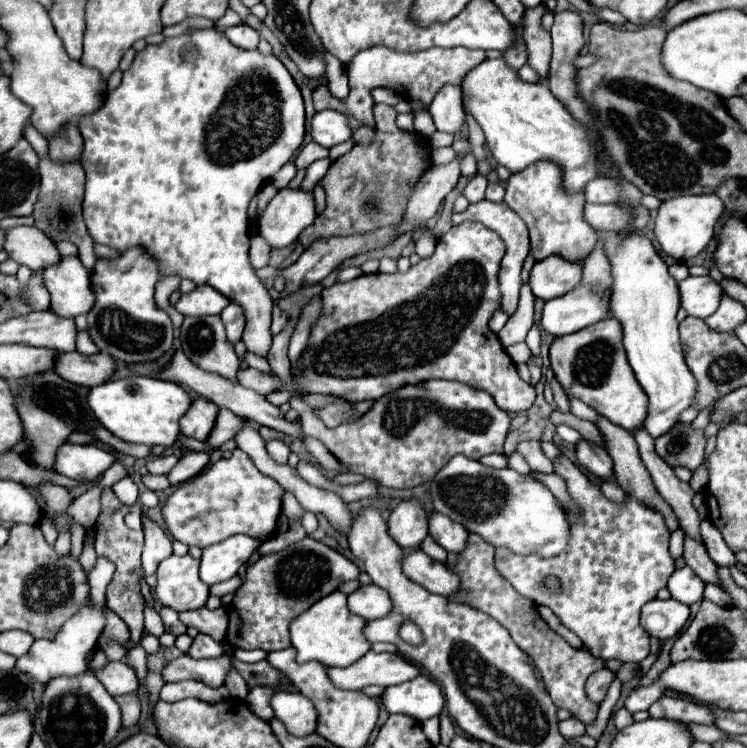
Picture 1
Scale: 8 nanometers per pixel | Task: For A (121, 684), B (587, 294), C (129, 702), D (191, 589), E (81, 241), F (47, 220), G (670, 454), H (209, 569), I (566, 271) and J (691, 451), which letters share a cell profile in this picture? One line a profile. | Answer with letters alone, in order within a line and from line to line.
A
B
C
D
E F
G J
H
I

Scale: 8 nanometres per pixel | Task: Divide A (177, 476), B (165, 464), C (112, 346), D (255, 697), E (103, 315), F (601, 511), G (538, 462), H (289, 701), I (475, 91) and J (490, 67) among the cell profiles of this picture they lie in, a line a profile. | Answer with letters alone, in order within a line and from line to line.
A
B
C E
D
F
G
H
I J

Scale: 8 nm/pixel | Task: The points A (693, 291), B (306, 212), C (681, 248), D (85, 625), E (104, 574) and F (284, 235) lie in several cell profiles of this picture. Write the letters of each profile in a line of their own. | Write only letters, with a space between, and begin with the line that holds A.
A
B F
C
D E

